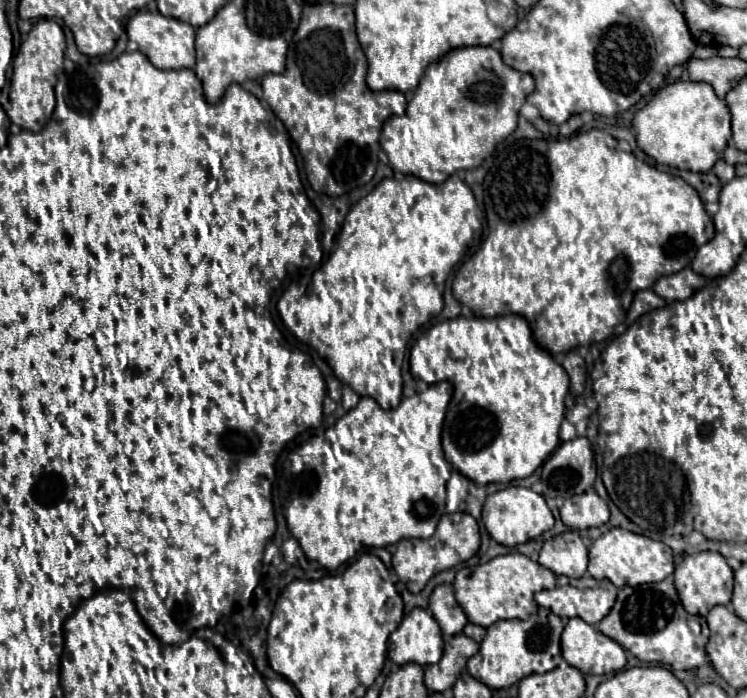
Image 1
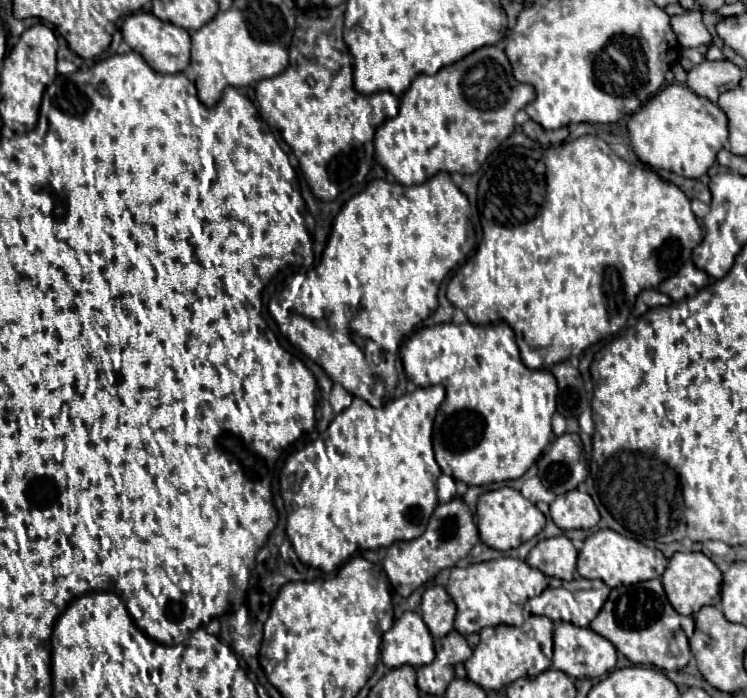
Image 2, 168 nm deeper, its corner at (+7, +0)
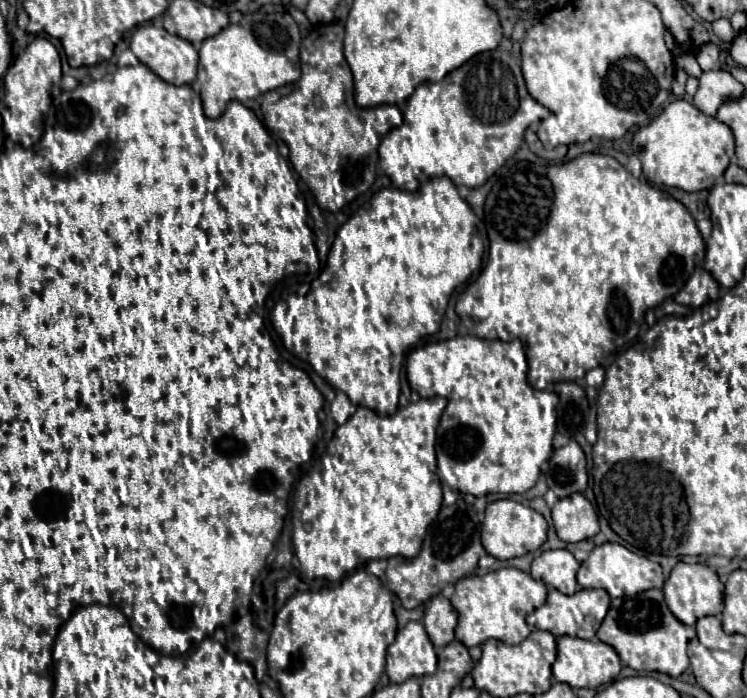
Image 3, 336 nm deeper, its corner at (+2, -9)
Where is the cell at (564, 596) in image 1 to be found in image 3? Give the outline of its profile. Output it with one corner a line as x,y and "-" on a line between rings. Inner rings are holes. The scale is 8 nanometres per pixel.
550,589
546,603
534,611
536,629
550,631
554,637
570,635
580,639
592,639
602,619
606,617
608,607
610,607
610,595
604,589
582,589
582,591
576,591
574,595
564,595
556,589

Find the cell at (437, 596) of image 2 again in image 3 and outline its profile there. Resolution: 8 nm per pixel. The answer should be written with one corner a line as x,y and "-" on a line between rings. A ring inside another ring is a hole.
436,595
428,601
422,625
434,647
444,647
454,639
456,623
458,615
444,595

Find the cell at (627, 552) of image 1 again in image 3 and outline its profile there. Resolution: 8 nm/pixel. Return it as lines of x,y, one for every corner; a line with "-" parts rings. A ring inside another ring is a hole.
604,543
596,547
590,557
580,565
576,581
584,589
604,589
610,597
624,597
624,595
638,595
640,591
648,589
662,589
664,575
662,567
639,553
635,553
619,543

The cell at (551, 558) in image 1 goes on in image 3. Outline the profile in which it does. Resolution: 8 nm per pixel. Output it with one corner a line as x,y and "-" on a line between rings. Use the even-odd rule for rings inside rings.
566,549
556,551
544,551
532,561
530,575
534,579
544,581
548,587
558,589
564,595
574,595
578,589
576,583
576,571
580,563
574,559
574,555

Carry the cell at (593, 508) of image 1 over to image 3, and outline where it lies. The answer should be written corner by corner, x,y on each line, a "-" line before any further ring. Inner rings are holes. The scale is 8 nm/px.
582,493
558,499
552,507
552,521
558,537
566,543
590,539
600,531
594,507

